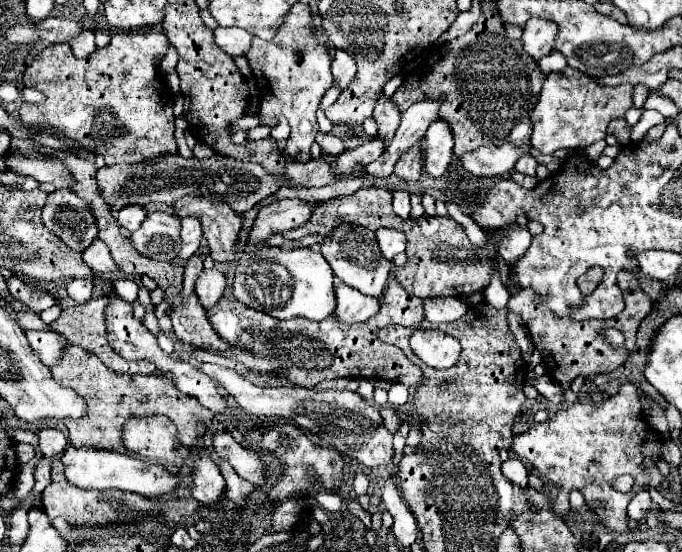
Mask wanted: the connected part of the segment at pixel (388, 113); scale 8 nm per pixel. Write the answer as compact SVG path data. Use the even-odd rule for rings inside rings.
M381 96L377 106L375 106L375 110L373 110L373 116L375 116L377 124L379 124L379 138L387 146L393 140L393 136L395 136L395 132L399 128L401 112L389 102L389 98Z

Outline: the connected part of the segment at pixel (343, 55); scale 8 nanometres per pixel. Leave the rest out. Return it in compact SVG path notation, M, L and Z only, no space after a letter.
M337 50L331 64L331 72L333 72L333 86L337 86L339 92L343 92L347 84L351 84L351 80L355 78L355 60L351 60L347 52Z

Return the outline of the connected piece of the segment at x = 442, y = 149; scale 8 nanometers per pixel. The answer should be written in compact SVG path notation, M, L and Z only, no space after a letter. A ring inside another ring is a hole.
M435 120L423 136L423 170L429 178L441 180L451 164L453 156L453 134L443 120Z

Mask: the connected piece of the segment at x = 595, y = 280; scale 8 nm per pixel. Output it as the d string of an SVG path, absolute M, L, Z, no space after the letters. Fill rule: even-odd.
M596 266L588 269L578 278L578 287L584 296L590 295L595 290L601 282L603 274L602 268Z

